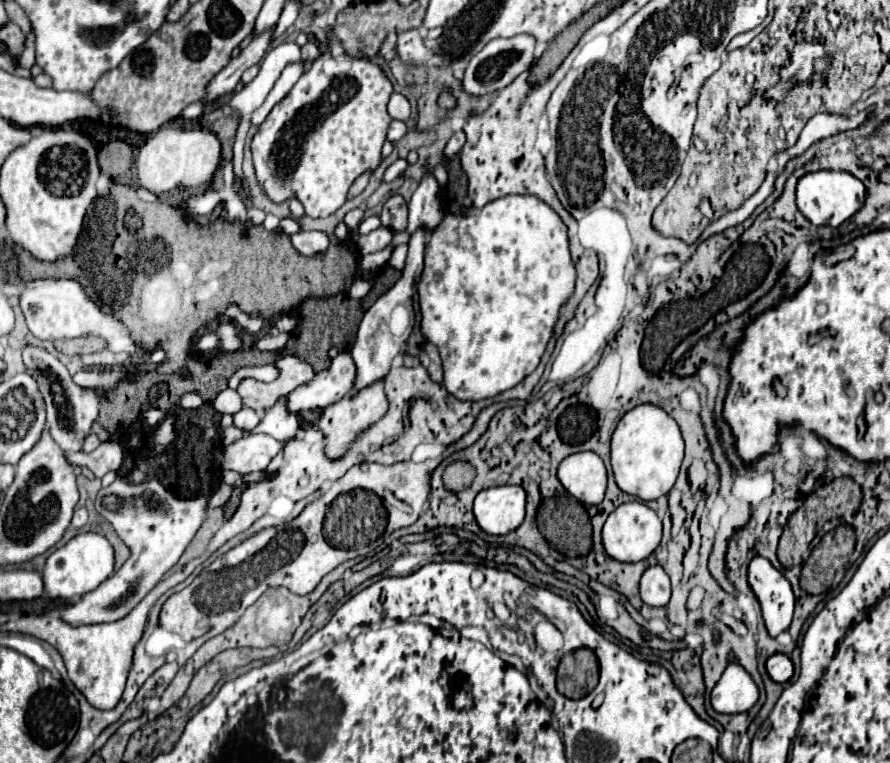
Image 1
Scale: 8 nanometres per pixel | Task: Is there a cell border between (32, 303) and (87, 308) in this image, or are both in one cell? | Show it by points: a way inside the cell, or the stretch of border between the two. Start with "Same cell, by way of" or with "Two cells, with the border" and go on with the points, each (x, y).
Same cell, by way of (59, 301)

